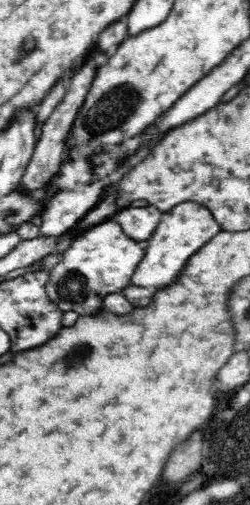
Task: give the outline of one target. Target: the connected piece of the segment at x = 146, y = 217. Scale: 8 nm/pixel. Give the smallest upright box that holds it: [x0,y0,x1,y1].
[112,204,163,244]

